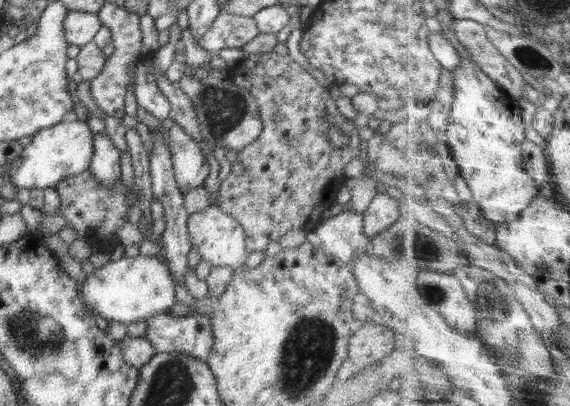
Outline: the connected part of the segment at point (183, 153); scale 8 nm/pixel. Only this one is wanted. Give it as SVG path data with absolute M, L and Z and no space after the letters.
M176 122L170 123L168 146L174 177L184 195L203 183L209 175L210 165L200 151L198 141Z

